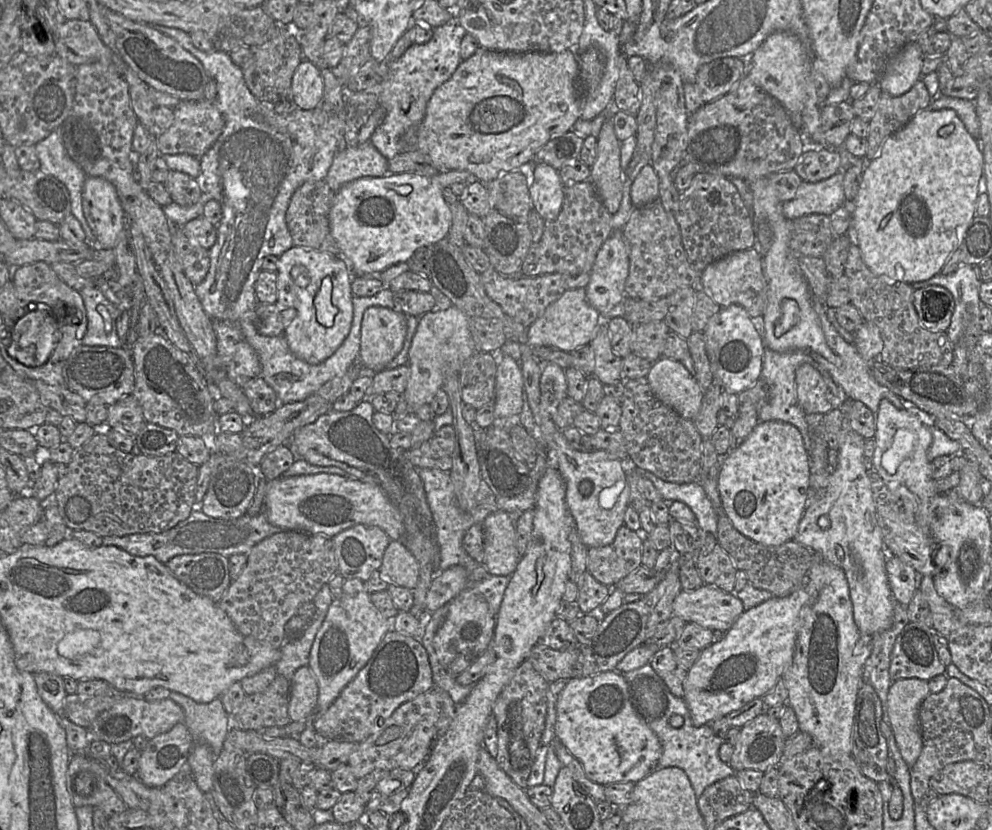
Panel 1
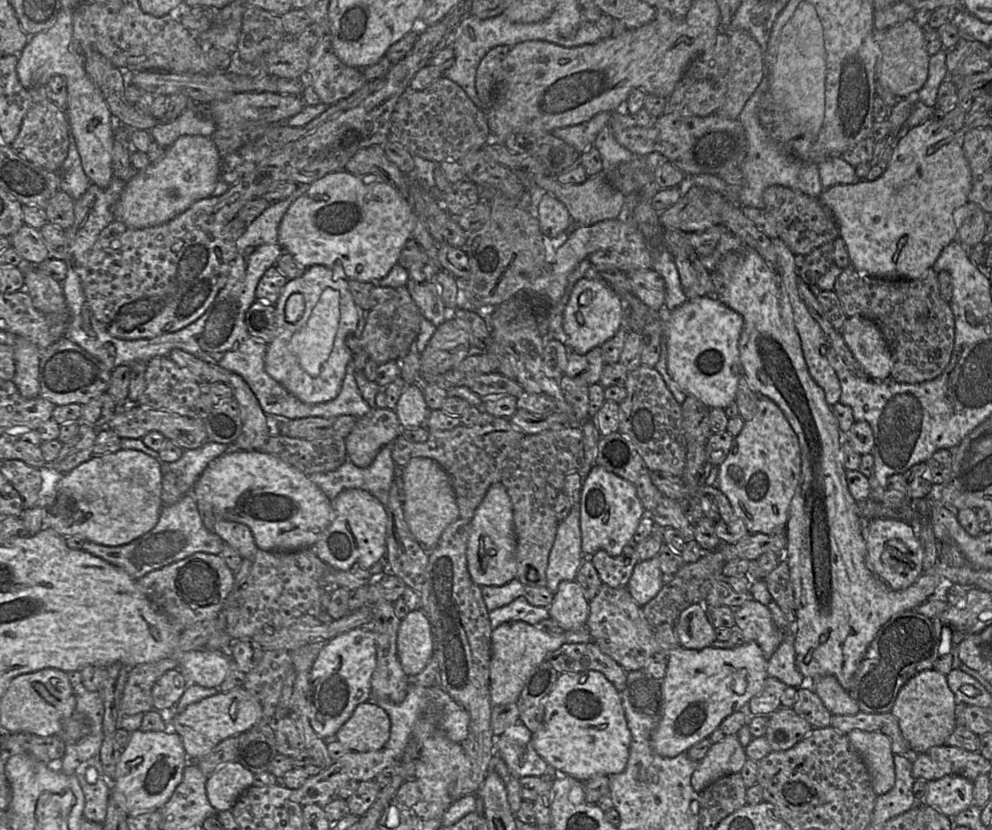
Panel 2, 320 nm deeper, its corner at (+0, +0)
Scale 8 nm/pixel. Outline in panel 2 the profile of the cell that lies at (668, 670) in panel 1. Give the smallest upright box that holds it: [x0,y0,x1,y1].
[586,584,656,672]

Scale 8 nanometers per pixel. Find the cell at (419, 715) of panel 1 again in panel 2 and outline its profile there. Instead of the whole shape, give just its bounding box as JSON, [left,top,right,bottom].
[291,747,400,807]

